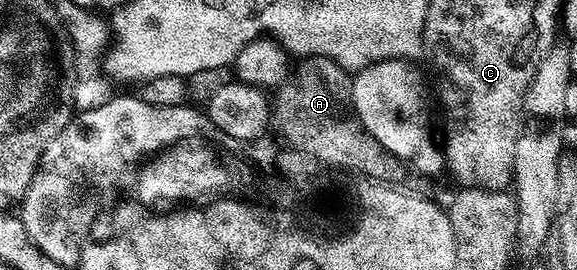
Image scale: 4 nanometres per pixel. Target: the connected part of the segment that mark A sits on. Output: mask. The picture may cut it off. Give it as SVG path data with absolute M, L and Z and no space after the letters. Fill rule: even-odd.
M306 57L292 66L285 84L271 97L272 132L293 145L311 150L324 161L362 169L377 177L389 177L391 154L386 153L372 135L362 133L357 122L347 119L345 103L349 101L349 89L346 80L339 75L336 63L329 57Z

